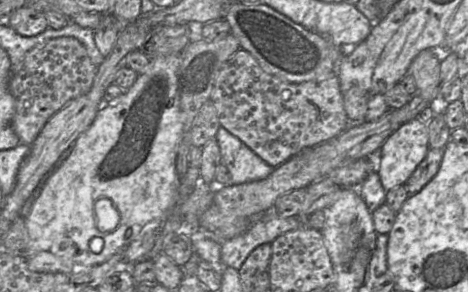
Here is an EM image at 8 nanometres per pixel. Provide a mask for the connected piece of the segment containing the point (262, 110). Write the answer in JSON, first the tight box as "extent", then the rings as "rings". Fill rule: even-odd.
{"extent":[210,48,349,168],"rings":[[[242,48],[221,65],[210,100],[216,108],[220,125],[273,168],[308,148],[337,137],[349,126],[336,72],[330,73],[323,80],[289,83],[265,72],[256,59]]]}

